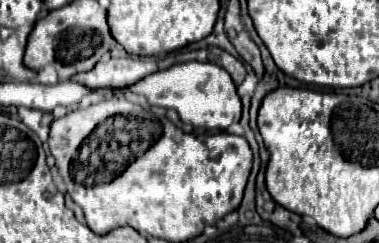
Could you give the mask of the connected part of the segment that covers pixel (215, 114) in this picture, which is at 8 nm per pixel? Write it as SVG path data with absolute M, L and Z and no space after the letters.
M210 62L174 64L168 70L154 72L142 78L140 82L136 82L132 86L132 92L146 96L148 104L152 106L176 110L180 120L194 128L224 131L230 124L236 124L240 120L240 112L242 112L242 102L234 82L230 82L230 74L226 74L226 70Z

